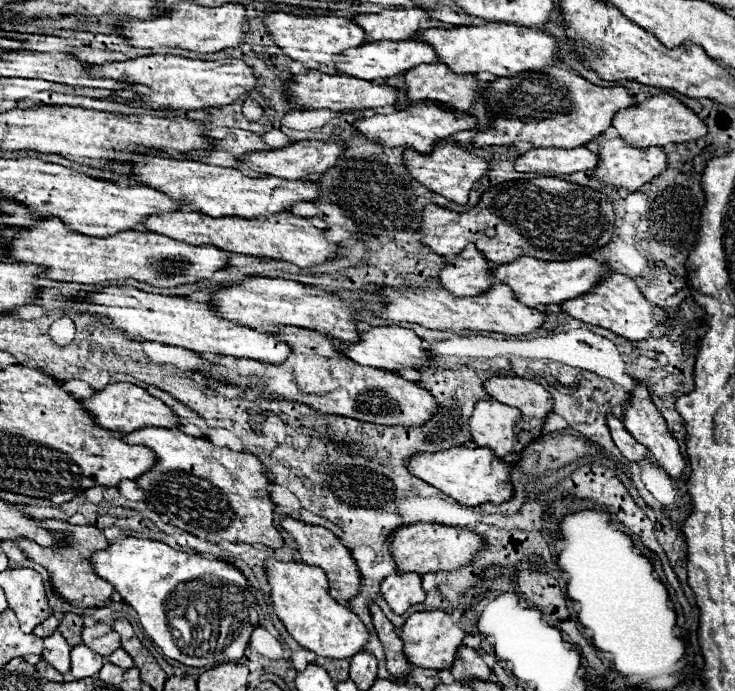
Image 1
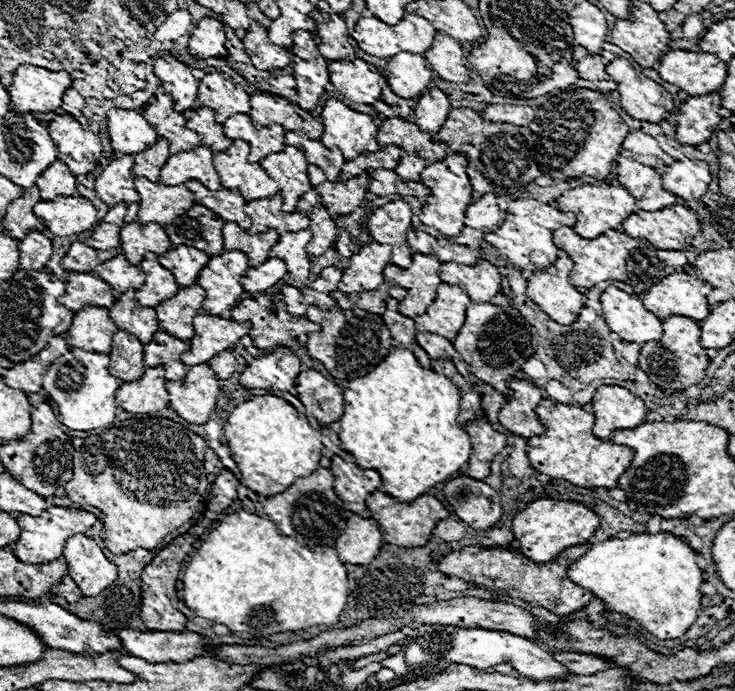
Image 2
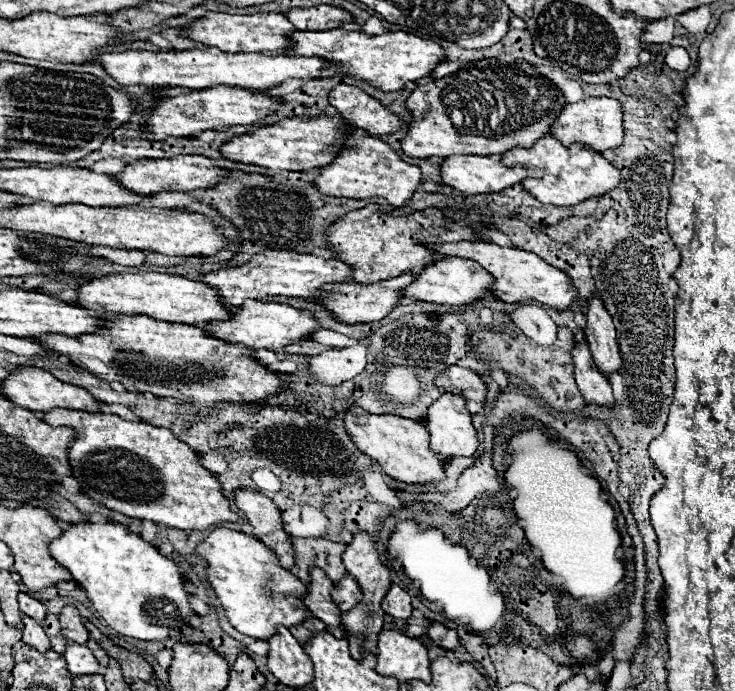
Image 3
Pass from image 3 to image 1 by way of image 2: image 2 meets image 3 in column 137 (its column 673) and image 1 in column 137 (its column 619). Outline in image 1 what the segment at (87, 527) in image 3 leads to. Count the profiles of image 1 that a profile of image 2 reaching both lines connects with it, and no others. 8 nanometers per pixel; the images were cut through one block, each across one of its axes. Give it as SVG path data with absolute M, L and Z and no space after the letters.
M128 536L120 542L110 544L108 550L96 552L92 556L92 564L94 572L110 582L122 594L124 602L138 612L140 624L146 634L162 648L168 658L178 660L180 664L202 668L238 660L244 656L250 644L252 630L260 624L254 590L248 586L246 576L224 560L208 560L200 554L174 550L164 542Z

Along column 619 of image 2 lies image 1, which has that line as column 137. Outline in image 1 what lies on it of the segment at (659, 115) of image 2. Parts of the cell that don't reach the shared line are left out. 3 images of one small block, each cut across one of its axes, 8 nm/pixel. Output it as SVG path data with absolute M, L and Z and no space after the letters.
M140 56L126 62L108 62L96 64L90 68L94 78L114 78L134 84L134 92L142 94L142 102L150 108L172 108L172 110L200 110L200 108L218 108L234 104L244 94L252 92L258 86L254 70L240 58L224 60L192 60L184 56Z

